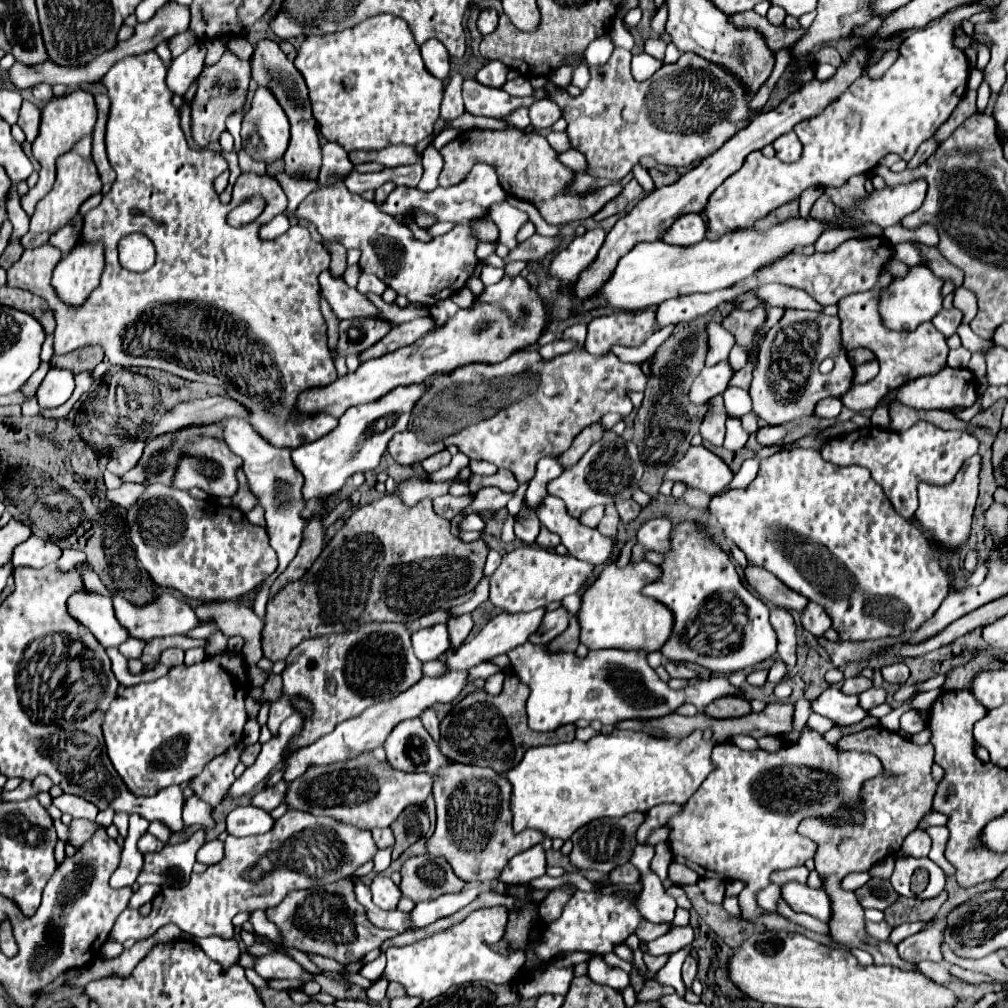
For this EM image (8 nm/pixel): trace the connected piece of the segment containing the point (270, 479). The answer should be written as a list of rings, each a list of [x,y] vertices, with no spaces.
[[[221,419],[217,425],[223,427],[223,441],[229,445],[229,449],[243,459],[243,471],[249,479],[251,491],[257,495],[259,505],[265,509],[265,519],[267,519],[267,533],[271,547],[275,549],[278,559],[278,567],[273,575],[263,581],[263,587],[256,596],[253,611],[265,622],[265,607],[268,602],[269,591],[275,579],[285,571],[285,567],[295,559],[297,549],[301,545],[303,529],[305,529],[305,519],[301,519],[301,509],[305,507],[305,501],[301,497],[301,487],[303,487],[303,477],[301,473],[293,467],[289,449],[277,449],[269,445],[265,439],[261,439],[255,429],[245,421],[245,419]]]

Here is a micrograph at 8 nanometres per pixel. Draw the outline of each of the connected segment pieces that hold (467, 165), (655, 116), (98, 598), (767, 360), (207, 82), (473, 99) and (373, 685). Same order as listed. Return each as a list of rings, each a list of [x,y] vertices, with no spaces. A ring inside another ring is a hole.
[[[469,129],[463,131],[451,143],[447,143],[439,153],[443,157],[443,171],[439,175],[441,187],[451,187],[463,181],[477,161],[487,163],[497,171],[499,183],[505,189],[505,193],[531,201],[549,225],[565,225],[571,221],[583,221],[587,217],[593,217],[623,189],[621,183],[611,183],[585,197],[581,193],[563,195],[563,189],[573,181],[575,173],[557,161],[557,153],[549,147],[545,137],[535,131],[525,133],[521,129],[501,129],[501,131]]]
[[[615,47],[609,61],[599,67],[589,67],[591,79],[589,85],[581,91],[579,97],[567,95],[567,91],[559,91],[555,83],[547,83],[545,89],[549,91],[549,97],[557,101],[557,105],[563,111],[563,119],[567,121],[567,135],[571,149],[577,149],[587,159],[587,173],[591,177],[603,177],[609,181],[623,179],[635,163],[639,163],[641,157],[651,155],[657,163],[669,165],[669,167],[687,167],[691,163],[697,163],[717,151],[727,139],[731,139],[737,131],[749,125],[749,103],[747,93],[743,85],[725,69],[707,63],[705,59],[697,59],[697,55],[681,55],[677,63],[663,65],[649,81],[637,83],[631,77],[629,69],[631,53]]]
[[[87,589],[77,591],[69,597],[67,611],[73,619],[85,625],[103,647],[119,647],[129,637],[127,629],[117,623],[113,615],[111,597]]]
[[[785,311],[781,321],[767,331],[767,335],[761,341],[759,347],[759,357],[757,357],[757,367],[753,369],[753,383],[751,383],[751,399],[753,399],[753,411],[767,421],[769,425],[781,425],[789,423],[793,419],[799,419],[799,415],[813,415],[817,401],[825,397],[835,397],[841,399],[845,391],[853,387],[853,367],[841,347],[841,331],[839,331],[839,319],[837,317],[827,317],[821,311]],[[825,357],[835,359],[835,369],[827,375],[819,373],[819,363]],[[777,363],[787,363],[781,373],[777,373]]]
[[[225,51],[223,57],[215,63],[215,65],[209,65],[209,67],[203,67],[203,71],[199,73],[199,77],[195,79],[197,81],[197,95],[193,99],[193,105],[191,105],[191,127],[193,127],[193,139],[199,147],[205,147],[207,143],[213,143],[219,139],[219,135],[225,131],[225,119],[233,113],[233,111],[239,111],[245,103],[247,103],[247,87],[249,87],[249,79],[251,79],[251,67],[249,67],[249,61],[241,61],[237,55]]]
[[[475,79],[463,81],[465,111],[481,117],[505,117],[517,107],[531,107],[533,97],[513,97],[503,89],[485,87]]]
[[[367,623],[351,633],[307,639],[287,657],[287,667],[281,673],[283,693],[271,702],[266,725],[271,735],[277,735],[279,725],[296,710],[291,702],[293,697],[307,699],[313,705],[313,715],[305,717],[301,735],[293,735],[289,741],[285,751],[287,759],[293,747],[305,747],[333,731],[337,723],[409,689],[423,677],[421,665],[411,649],[411,635],[401,623]]]

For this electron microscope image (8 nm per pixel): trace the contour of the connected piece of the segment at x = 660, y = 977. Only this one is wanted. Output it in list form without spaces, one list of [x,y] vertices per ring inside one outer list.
[[[685,947],[685,949],[679,949],[679,951],[671,953],[667,965],[655,973],[655,979],[659,983],[665,983],[665,985],[675,987],[675,991],[683,998],[685,995],[685,984],[683,979],[681,979],[681,965],[683,965],[685,957],[689,955],[689,951],[691,951],[691,947]]]

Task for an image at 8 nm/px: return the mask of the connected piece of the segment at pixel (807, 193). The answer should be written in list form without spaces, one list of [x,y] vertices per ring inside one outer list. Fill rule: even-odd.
[[[809,187],[809,189],[805,189],[803,193],[801,193],[801,199],[799,199],[799,203],[801,203],[801,215],[805,217],[809,217],[809,209],[811,209],[811,205],[815,203],[815,199],[819,197],[823,193],[823,187]]]

